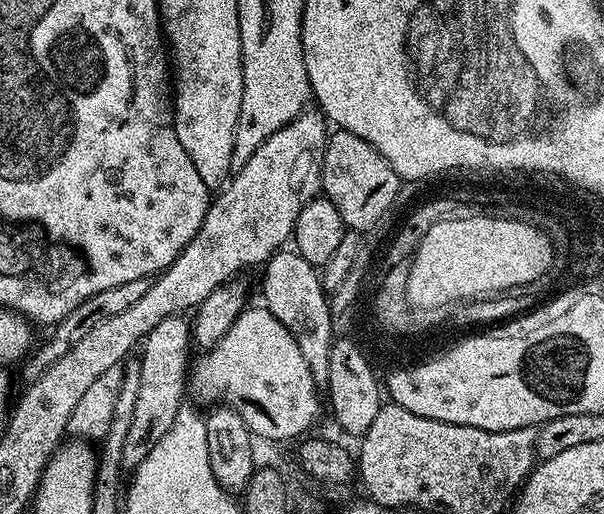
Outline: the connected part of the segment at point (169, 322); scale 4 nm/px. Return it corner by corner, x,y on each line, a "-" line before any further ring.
177,313
158,321
158,325
154,325
154,329
150,329
150,333
142,340
138,351
138,397
130,429
126,429
126,442
122,445
120,466
125,472
135,471
142,461
146,461
146,453
150,453
150,449
154,449
154,445
166,437
170,425
174,425
174,417
178,417
180,408
185,406
190,374
190,323
184,319
187,318

